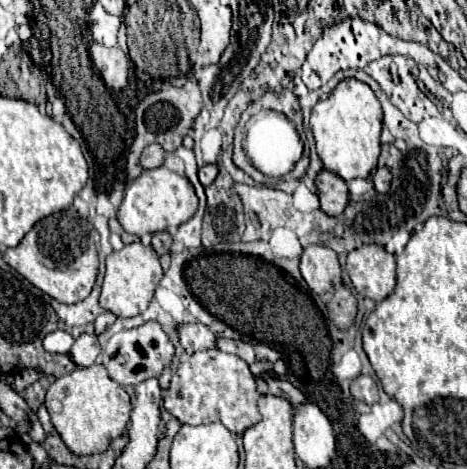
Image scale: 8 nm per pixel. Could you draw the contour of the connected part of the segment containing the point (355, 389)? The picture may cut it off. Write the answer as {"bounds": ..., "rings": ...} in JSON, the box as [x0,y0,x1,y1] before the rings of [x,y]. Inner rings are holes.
{"bounds":[351,376,377,404],"rings":[[[369,376],[355,380],[355,382],[353,382],[353,386],[351,386],[351,392],[353,392],[355,400],[363,400],[363,402],[367,402],[367,404],[377,402],[377,390],[375,390],[375,382],[373,382]]]}

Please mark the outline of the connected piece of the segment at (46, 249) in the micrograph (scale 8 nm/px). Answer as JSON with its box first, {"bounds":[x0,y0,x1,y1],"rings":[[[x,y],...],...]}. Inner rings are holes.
{"bounds":[3,208,99,304],"rings":[[[69,208],[67,212],[57,212],[39,220],[15,248],[3,252],[3,260],[57,302],[75,304],[89,296],[97,276],[99,258],[95,240],[97,230],[93,224],[81,218],[75,208]]]}

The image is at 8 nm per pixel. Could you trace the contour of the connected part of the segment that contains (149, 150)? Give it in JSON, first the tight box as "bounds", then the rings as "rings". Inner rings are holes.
{"bounds":[141,144,165,168],"rings":[[[149,144],[141,154],[141,166],[143,168],[157,168],[163,164],[165,150],[159,144]]]}

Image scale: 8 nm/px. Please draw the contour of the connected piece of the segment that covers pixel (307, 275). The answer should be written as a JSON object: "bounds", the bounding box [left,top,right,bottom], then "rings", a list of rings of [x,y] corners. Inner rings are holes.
{"bounds":[301,244,341,294],"rings":[[[313,244],[303,250],[301,274],[315,294],[331,294],[333,280],[341,274],[337,254],[329,246]]]}

